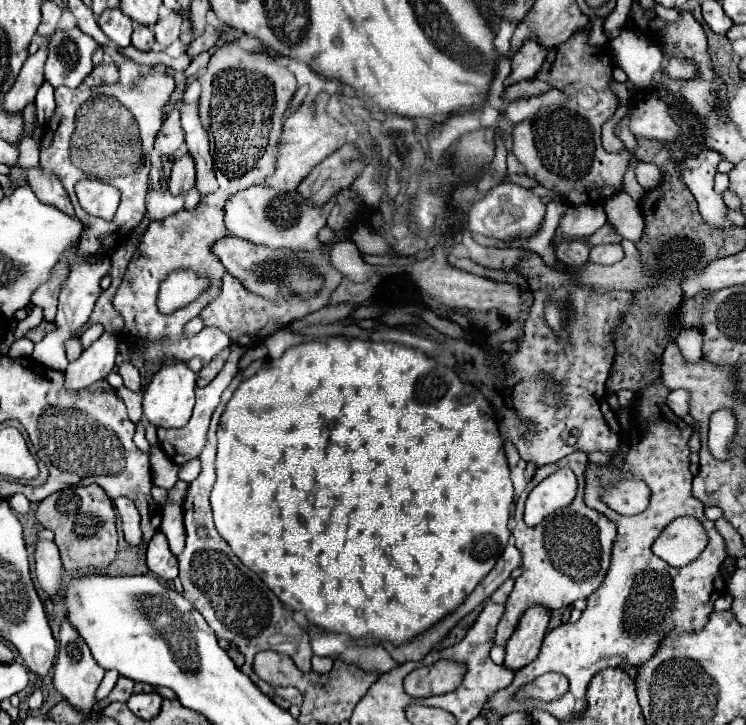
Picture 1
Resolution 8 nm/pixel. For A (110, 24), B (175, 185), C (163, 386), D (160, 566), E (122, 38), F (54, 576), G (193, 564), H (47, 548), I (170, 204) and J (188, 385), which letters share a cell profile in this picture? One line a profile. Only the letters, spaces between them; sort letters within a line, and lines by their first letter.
A E
B
C J
D
F H
G
I

